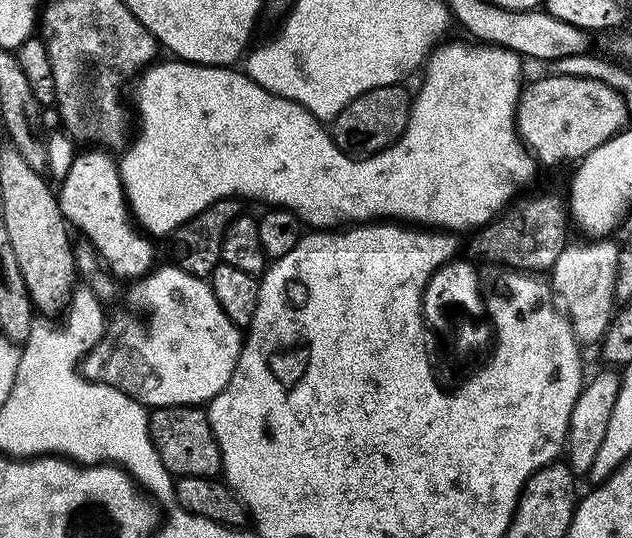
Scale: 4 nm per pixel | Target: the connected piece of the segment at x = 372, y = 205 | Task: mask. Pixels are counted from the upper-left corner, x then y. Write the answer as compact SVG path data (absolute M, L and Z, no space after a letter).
M460 40L454 41L453 44L448 43L444 42L433 48L431 56L428 57L426 67L423 69L423 72L425 71L424 81L421 82L420 89L414 92L408 125L400 139L391 144L389 148L383 148L381 152L376 152L372 156L359 156L344 152L332 141L331 131L317 120L314 114L310 114L302 106L298 106L298 102L268 92L262 86L258 86L258 82L251 80L243 71L235 72L237 70L235 67L189 64L188 61L179 58L168 58L165 64L153 63L144 69L134 84L136 108L140 111L140 133L137 134L133 144L131 141L127 145L126 151L123 153L125 156L120 156L118 160L120 178L124 185L124 196L135 223L149 237L164 236L164 238L168 238L178 226L182 226L187 220L194 218L194 214L206 210L206 206L219 200L243 198L245 201L247 201L246 199L261 200L264 206L287 208L312 230L336 230L341 226L384 221L403 222L408 226L423 226L428 230L447 230L452 234L461 234L460 232L464 231L467 233L469 230L483 228L489 220L493 220L497 214L512 203L514 197L521 191L519 188L523 184L530 183L538 171L536 157L529 152L526 145L520 140L520 135L516 133L516 107L520 101L520 93L526 77L524 77L523 70L520 69L521 57L517 56L515 52L498 48L495 44L479 42L463 44Z

